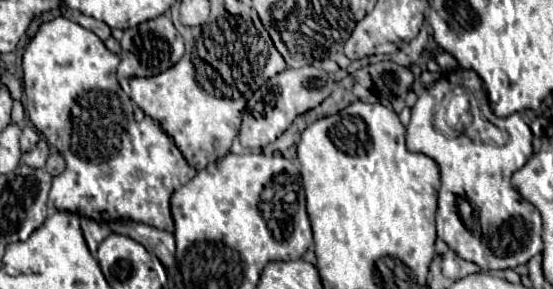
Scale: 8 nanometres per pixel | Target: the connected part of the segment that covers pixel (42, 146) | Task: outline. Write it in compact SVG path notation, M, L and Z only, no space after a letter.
M41 140L37 144L37 148L33 152L27 152L21 156L21 160L31 166L31 168L43 168L45 162L47 162L47 156L49 156L49 144L45 140Z

